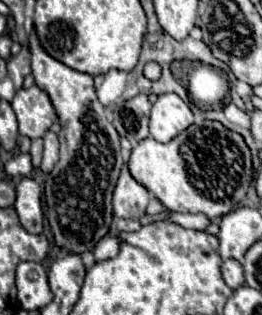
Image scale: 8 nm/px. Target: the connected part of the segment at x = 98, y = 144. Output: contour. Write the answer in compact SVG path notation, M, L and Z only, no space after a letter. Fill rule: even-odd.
M32 32L30 40L30 54L32 54L32 74L36 78L38 88L42 88L50 100L52 106L58 114L60 120L60 160L54 166L54 170L46 176L46 186L44 186L44 196L46 196L46 208L48 208L48 224L54 236L54 244L68 252L68 254L84 254L92 252L94 246L110 232L112 224L112 194L116 180L120 176L120 170L124 166L122 154L120 154L120 140L116 128L106 120L104 106L100 106L94 90L94 80L90 74L80 74L62 62L56 62L54 58L48 58L44 50L40 50L40 44L36 42L36 34Z

